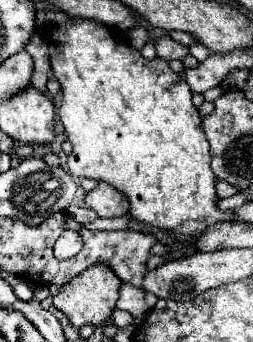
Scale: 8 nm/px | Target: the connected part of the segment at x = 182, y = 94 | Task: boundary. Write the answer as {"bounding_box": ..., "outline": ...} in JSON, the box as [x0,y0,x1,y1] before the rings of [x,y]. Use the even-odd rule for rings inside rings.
{"bounding_box":[48,19,232,239],"outline":[[[74,19],[64,27],[64,33],[50,33],[50,35],[52,35],[52,41],[48,41],[48,45],[50,45],[50,65],[52,65],[52,73],[54,73],[56,81],[62,87],[62,103],[60,103],[58,115],[60,115],[60,121],[64,123],[66,137],[72,143],[72,153],[68,155],[68,171],[78,179],[92,177],[92,179],[116,185],[116,189],[122,191],[130,199],[130,215],[134,219],[138,219],[142,223],[148,223],[148,225],[172,229],[174,235],[178,235],[178,237],[196,239],[208,225],[212,225],[216,221],[232,221],[230,211],[224,213],[224,211],[216,209],[218,197],[216,197],[216,189],[214,189],[216,177],[210,169],[210,153],[208,153],[210,145],[208,145],[208,139],[204,135],[202,119],[198,115],[198,109],[192,103],[192,89],[186,85],[186,81],[178,73],[174,73],[168,67],[168,61],[164,57],[154,57],[154,61],[144,59],[138,49],[130,47],[124,39],[114,35],[104,23],[98,23],[98,21],[92,21],[92,19]]]}

